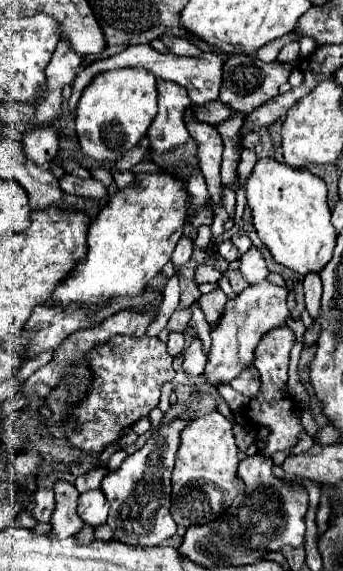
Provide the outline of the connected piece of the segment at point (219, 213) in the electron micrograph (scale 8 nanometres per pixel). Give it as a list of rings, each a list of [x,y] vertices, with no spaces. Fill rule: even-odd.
[[[186,110],[186,128],[190,136],[198,144],[198,160],[202,176],[208,184],[210,192],[210,204],[214,208],[214,222],[212,222],[212,236],[218,238],[224,232],[224,222],[228,220],[228,212],[222,204],[222,182],[220,182],[220,164],[222,164],[222,138],[216,128],[210,124],[198,122],[188,110]]]

